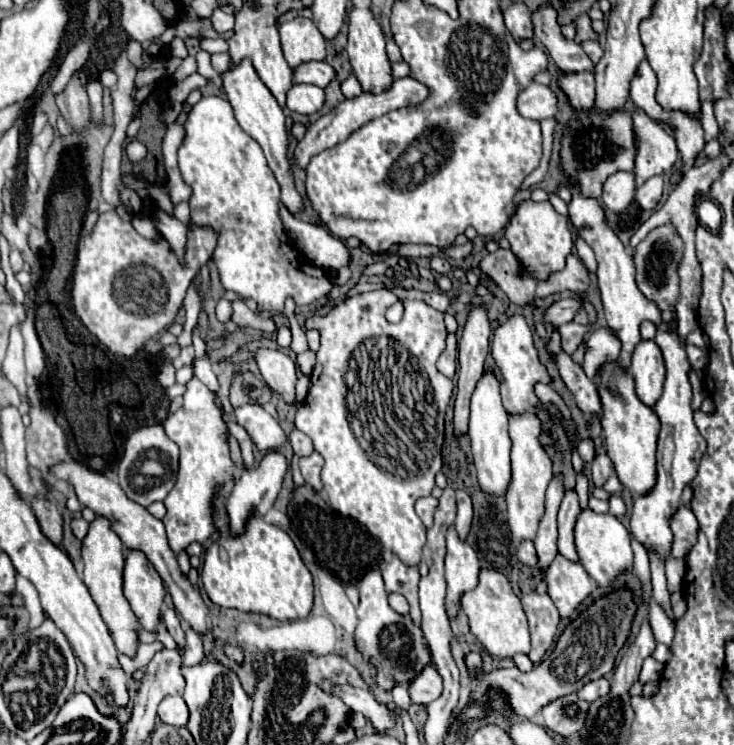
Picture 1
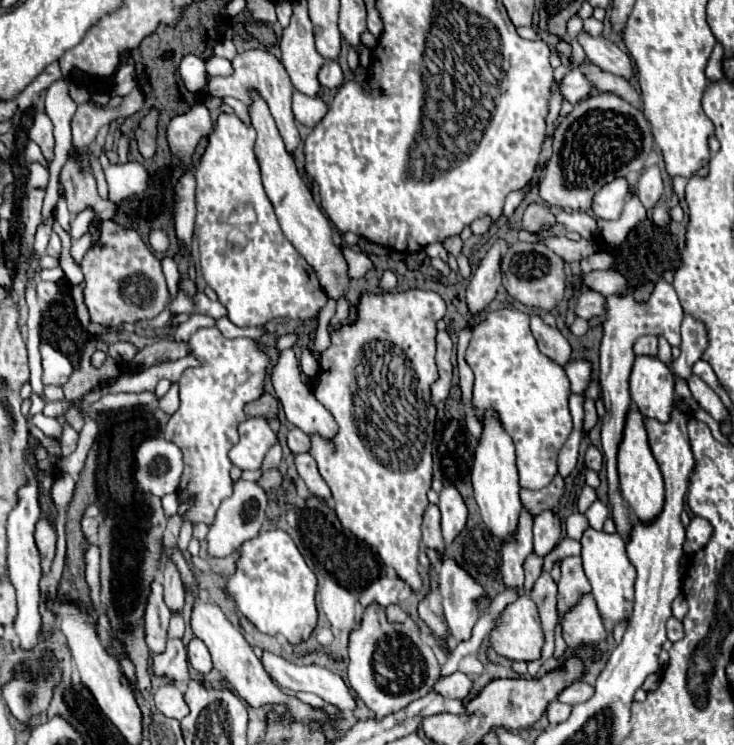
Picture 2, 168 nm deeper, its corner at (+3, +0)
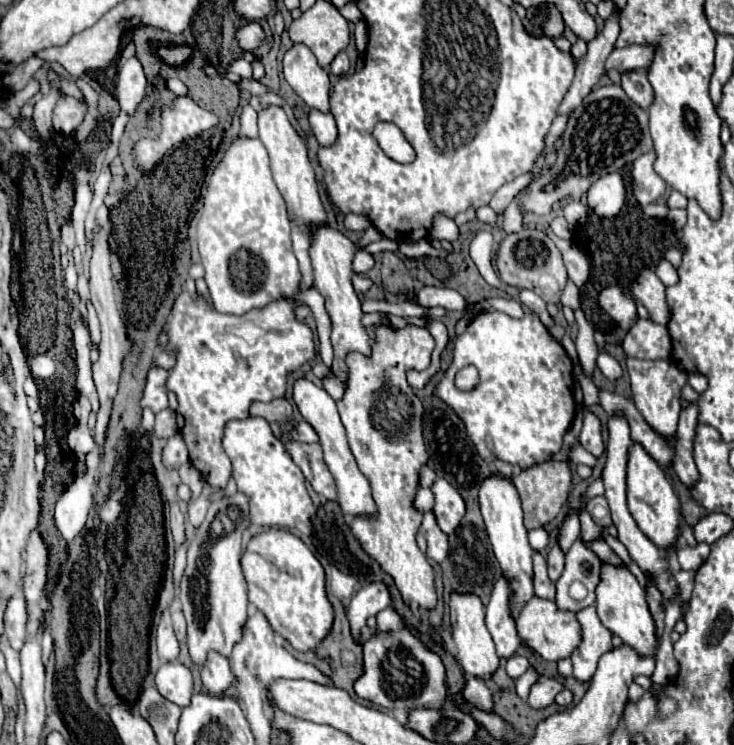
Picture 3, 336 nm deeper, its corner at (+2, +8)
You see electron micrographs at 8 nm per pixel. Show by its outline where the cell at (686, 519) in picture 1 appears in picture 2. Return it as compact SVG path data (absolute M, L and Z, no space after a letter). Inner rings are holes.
M694 516L690 520L690 524L686 526L686 542L684 542L684 552L698 552L710 538L712 534L712 526L708 524L708 520Z

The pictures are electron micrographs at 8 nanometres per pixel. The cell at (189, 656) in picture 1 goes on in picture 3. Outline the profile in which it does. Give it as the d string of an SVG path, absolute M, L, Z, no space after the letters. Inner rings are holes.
M211 652L201 670L201 678L203 678L203 684L209 694L219 696L219 694L227 692L229 686L233 684L233 672L231 672L229 660L217 652Z

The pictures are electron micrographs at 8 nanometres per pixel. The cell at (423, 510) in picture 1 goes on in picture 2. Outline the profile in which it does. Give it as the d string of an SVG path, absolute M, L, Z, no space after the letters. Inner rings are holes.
M430 504L424 510L424 520L422 520L422 542L428 548L436 548L444 552L444 542L440 534L440 510L436 504Z

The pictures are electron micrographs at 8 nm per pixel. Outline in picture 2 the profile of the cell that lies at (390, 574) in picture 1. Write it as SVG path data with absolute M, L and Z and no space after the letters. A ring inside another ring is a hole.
M386 574L364 590L360 604L368 606L372 600L376 600L384 608L388 604L398 604L400 602L400 590L404 586L406 586L406 582L402 582L402 578L398 578L396 574Z

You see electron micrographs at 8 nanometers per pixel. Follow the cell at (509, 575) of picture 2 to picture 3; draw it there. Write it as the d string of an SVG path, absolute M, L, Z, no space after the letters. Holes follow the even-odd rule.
M499 578L499 582L493 588L485 614L485 624L495 640L499 658L511 658L521 644L515 630L515 620L509 614L509 596L511 596L509 580Z

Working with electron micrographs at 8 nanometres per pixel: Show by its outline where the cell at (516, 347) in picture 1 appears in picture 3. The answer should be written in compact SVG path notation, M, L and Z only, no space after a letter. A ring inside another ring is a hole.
M481 312L477 314L467 330L457 338L453 348L453 360L449 368L443 372L443 378L435 386L433 392L445 404L449 404L455 414L463 420L467 436L475 448L475 452L491 462L499 458L507 464L517 464L521 468L531 468L539 462L549 460L563 446L563 436L571 426L575 414L575 398L573 398L573 366L571 358L563 350L563 346L547 332L539 316L533 312L525 312L525 318L515 320L503 312ZM463 364L473 364L479 370L481 382L471 392L461 392L455 388L453 378L455 372L463 368Z

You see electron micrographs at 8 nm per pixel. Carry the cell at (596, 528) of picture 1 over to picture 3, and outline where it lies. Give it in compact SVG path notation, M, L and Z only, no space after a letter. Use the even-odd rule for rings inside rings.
M603 564L601 582L597 586L597 614L605 628L617 634L627 646L631 646L639 656L655 656L657 654L657 628L651 618L645 590L639 586L637 578L627 568L615 568L611 564Z

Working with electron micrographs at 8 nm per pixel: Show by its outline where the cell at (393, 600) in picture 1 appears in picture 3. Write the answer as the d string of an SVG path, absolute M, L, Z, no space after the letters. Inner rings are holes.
M389 606L389 608L385 608L383 612L379 612L377 614L377 628L381 630L381 632L391 632L391 630L399 630L403 626L403 622L401 622L401 616Z

